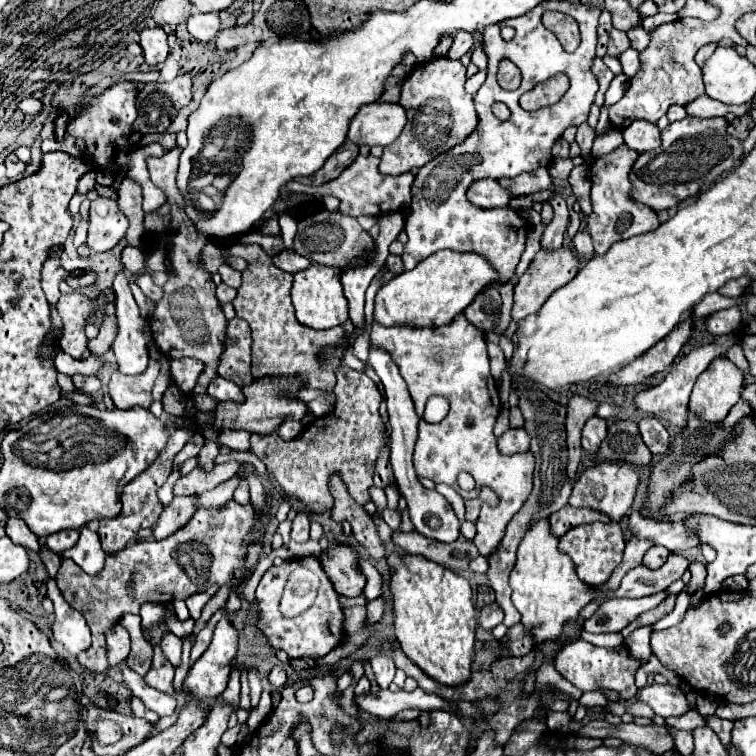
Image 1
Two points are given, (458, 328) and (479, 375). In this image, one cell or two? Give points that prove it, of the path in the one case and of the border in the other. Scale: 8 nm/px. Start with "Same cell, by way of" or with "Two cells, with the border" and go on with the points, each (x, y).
Same cell, by way of (460, 355)

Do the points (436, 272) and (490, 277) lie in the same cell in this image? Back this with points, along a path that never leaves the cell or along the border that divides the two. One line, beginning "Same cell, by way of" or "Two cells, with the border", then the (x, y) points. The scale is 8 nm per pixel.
Same cell, by way of (463, 276)

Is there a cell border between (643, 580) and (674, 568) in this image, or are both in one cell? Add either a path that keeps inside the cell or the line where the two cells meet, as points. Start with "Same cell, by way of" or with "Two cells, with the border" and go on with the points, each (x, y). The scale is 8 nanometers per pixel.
Same cell, by way of (659, 576)

